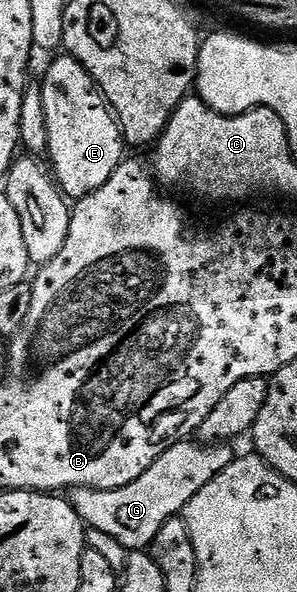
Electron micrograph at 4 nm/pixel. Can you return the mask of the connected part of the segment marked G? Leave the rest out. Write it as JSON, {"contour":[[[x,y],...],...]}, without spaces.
{"contour":[[[180,442],[174,444],[165,454],[161,454],[141,478],[113,490],[96,488],[72,488],[69,499],[77,514],[88,529],[96,528],[109,538],[117,538],[121,546],[129,550],[146,549],[157,538],[157,530],[165,526],[167,520],[180,515],[193,499],[225,466],[236,458],[236,449],[227,444],[205,444],[202,442]]]}

